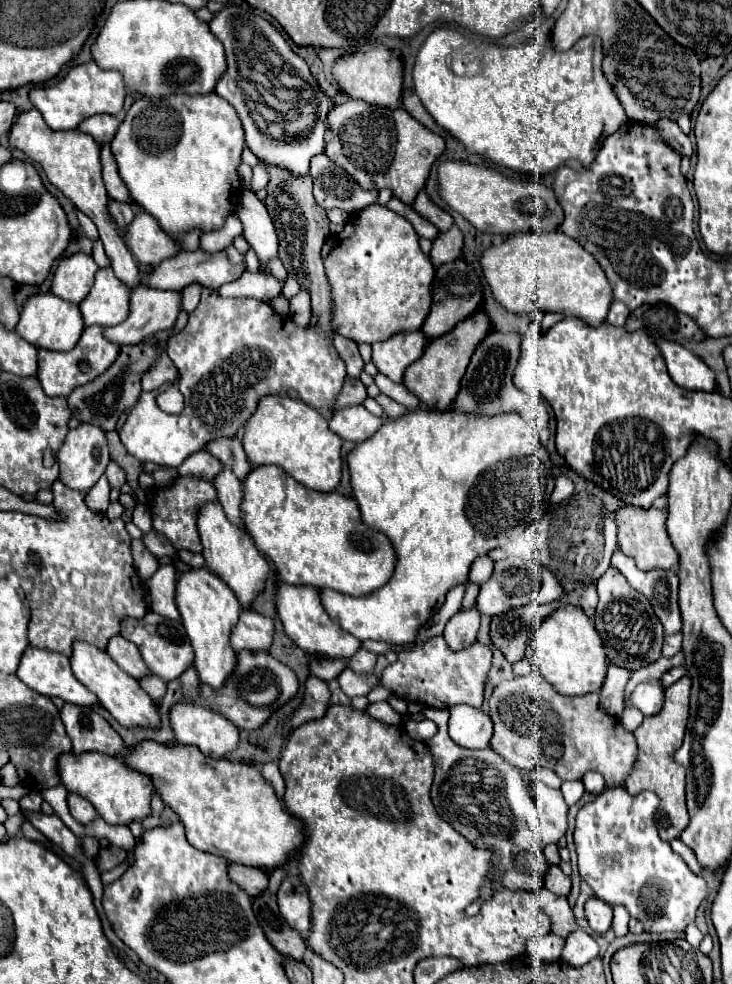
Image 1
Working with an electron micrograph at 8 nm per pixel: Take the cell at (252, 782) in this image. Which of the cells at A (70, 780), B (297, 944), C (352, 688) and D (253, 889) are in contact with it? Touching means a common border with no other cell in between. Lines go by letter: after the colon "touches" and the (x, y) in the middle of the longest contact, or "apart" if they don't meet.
A: touches (138, 772)
B: touches (276, 866)
C: apart
D: touches (248, 865)

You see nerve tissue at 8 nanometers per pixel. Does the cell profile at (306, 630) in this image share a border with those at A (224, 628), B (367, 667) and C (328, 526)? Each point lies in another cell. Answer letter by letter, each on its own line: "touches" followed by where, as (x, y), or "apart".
A: apart
B: touches (354, 654)
C: touches (298, 584)

